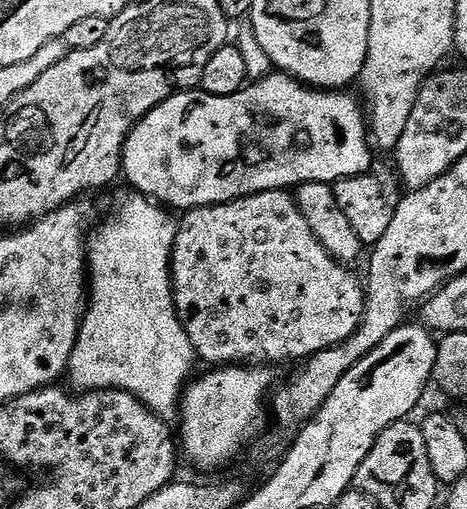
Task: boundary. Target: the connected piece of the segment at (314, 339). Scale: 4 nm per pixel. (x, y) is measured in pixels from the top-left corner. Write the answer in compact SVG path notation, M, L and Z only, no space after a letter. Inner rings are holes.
M289 191L261 192L255 196L245 196L230 204L213 204L207 208L193 208L178 220L178 233L174 243L174 253L170 259L170 279L174 282L174 305L180 322L194 347L199 361L207 360L210 366L242 366L249 362L254 366L275 366L286 364L289 360L305 362L311 356L320 354L340 342L344 342L362 325L362 315L366 310L366 294L361 279L353 276L351 269L339 264L316 242L316 234L308 230L304 214L300 214L295 197Z

